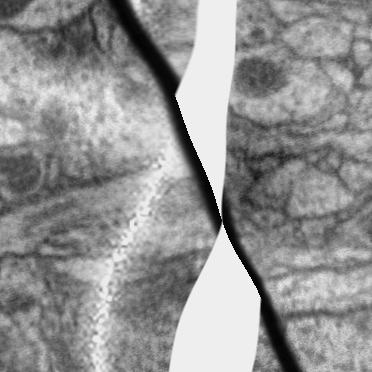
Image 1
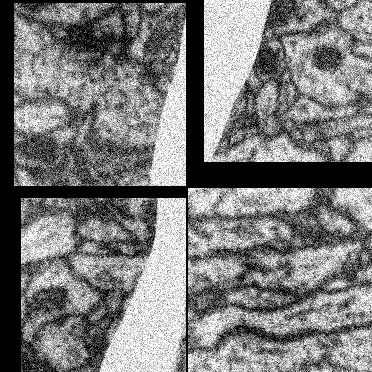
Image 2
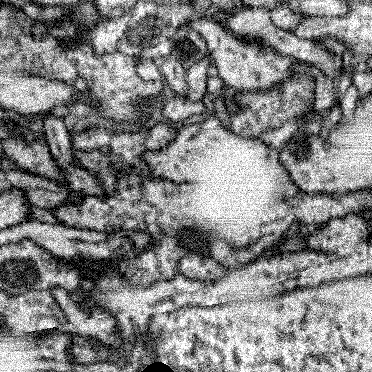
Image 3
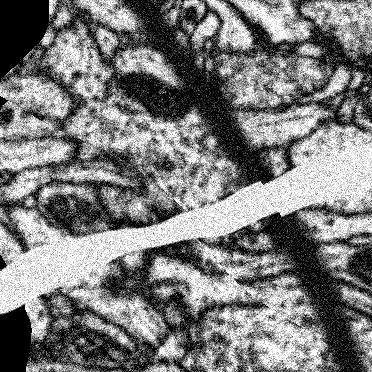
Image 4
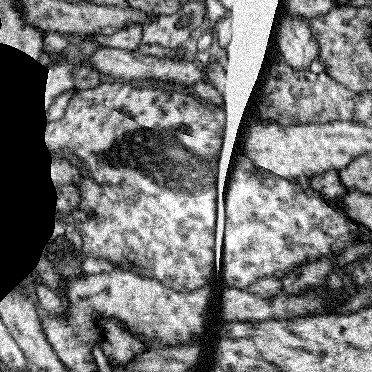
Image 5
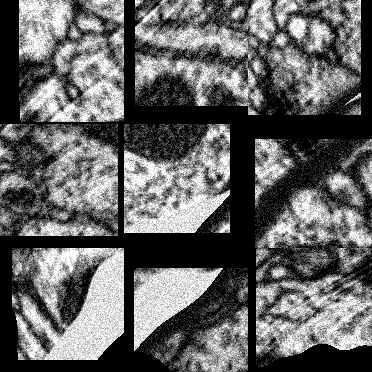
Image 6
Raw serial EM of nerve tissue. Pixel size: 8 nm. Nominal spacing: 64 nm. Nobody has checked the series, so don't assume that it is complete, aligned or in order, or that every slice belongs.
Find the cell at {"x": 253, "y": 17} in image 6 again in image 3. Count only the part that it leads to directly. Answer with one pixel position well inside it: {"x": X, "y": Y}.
{"x": 197, "y": 75}

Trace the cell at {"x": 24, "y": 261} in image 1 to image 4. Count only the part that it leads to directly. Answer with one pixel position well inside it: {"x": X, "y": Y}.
{"x": 72, "y": 206}

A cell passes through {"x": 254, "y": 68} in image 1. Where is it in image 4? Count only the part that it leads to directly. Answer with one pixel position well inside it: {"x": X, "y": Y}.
{"x": 235, "y": 35}

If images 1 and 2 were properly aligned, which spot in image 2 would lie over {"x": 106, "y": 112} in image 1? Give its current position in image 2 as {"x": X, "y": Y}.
{"x": 125, "y": 100}

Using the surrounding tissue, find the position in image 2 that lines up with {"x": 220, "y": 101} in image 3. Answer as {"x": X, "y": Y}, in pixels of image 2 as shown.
{"x": 290, "y": 107}

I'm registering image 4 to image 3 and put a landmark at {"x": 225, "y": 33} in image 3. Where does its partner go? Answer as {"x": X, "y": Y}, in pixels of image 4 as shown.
{"x": 233, "y": 2}

